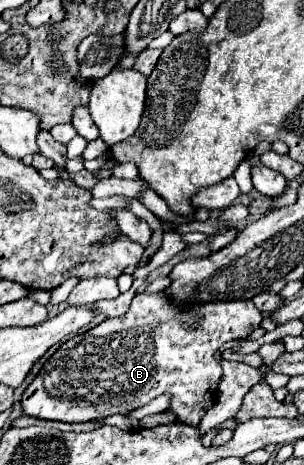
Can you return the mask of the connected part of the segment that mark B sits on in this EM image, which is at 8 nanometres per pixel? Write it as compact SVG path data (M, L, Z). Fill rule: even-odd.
M164 291L160 293L138 293L130 305L130 311L118 319L106 319L100 325L68 339L60 347L60 359L54 355L50 359L50 373L40 371L38 377L28 385L22 397L22 409L28 417L64 421L64 423L84 423L96 421L108 415L126 415L150 403L162 393L170 393L168 413L174 413L180 423L198 427L206 411L214 405L218 383L222 377L222 345L232 339L248 337L258 329L262 313L252 301L212 301L184 305L172 301Z

